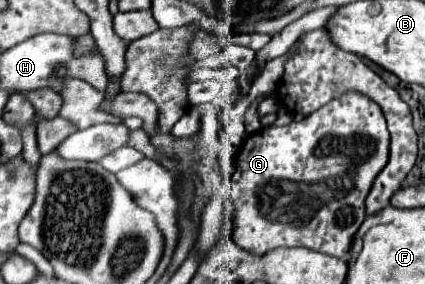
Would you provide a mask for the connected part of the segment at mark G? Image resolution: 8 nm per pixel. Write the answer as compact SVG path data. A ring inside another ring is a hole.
M348 92L342 98L328 102L318 112L312 112L310 116L306 116L300 122L290 122L288 126L268 126L252 136L248 136L238 152L238 158L236 158L236 172L232 176L232 196L230 196L230 202L226 204L226 210L230 210L234 214L234 222L236 222L236 230L232 236L234 242L254 254L264 254L264 252L278 248L278 246L306 246L306 248L318 250L322 254L330 254L330 256L346 260L348 252L350 252L350 242L354 240L354 234L358 232L358 228L362 226L362 222L366 218L364 200L372 188L374 178L380 174L380 170L388 162L388 146L390 146L390 134L388 134L382 110L372 100L368 100L366 96L362 96L358 92Z

